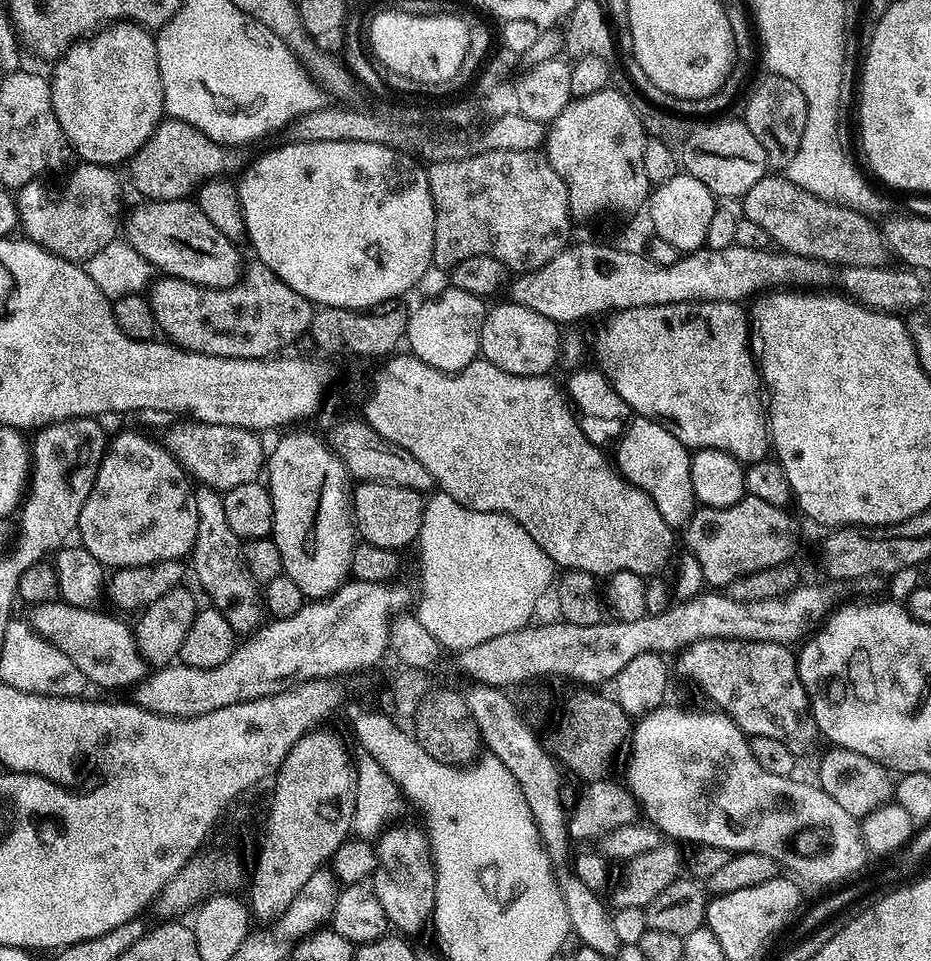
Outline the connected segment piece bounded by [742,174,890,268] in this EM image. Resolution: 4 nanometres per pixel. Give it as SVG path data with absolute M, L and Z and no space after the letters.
M780 174L763 176L742 198L744 204L743 219L750 222L758 222L766 234L770 234L772 244L777 249L785 252L793 252L799 256L805 256L811 260L819 260L821 264L849 268L850 266L870 266L882 268L889 263L890 249L883 231L879 232L877 225L867 216L858 214L849 208L843 208L840 204L832 204L794 186L787 178Z

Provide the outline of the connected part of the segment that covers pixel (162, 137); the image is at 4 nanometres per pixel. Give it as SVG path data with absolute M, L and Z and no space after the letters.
M165 118L150 134L148 141L127 161L128 176L150 200L182 200L191 197L201 184L228 174L236 164L237 149L214 142L194 126L181 120Z

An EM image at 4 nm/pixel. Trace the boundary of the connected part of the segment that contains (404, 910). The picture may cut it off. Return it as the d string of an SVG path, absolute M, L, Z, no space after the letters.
M392 826L375 841L376 871L370 877L372 888L386 910L389 925L397 933L416 932L431 921L436 901L436 867L432 864L432 850L427 835L419 827Z

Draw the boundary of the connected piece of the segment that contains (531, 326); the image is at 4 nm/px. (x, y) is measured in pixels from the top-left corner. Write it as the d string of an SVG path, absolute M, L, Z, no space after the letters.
M505 302L505 304L496 304L487 309L484 313L484 321L482 322L482 338L480 339L480 356L488 360L494 366L498 366L502 370L506 370L510 374L522 374L523 376L546 376L553 370L552 367L556 364L556 359L562 356L562 348L560 352L560 332L562 332L561 325L555 324L550 318L546 318L546 314L538 314L538 310L530 310L530 306L522 306L521 304L514 304Z

